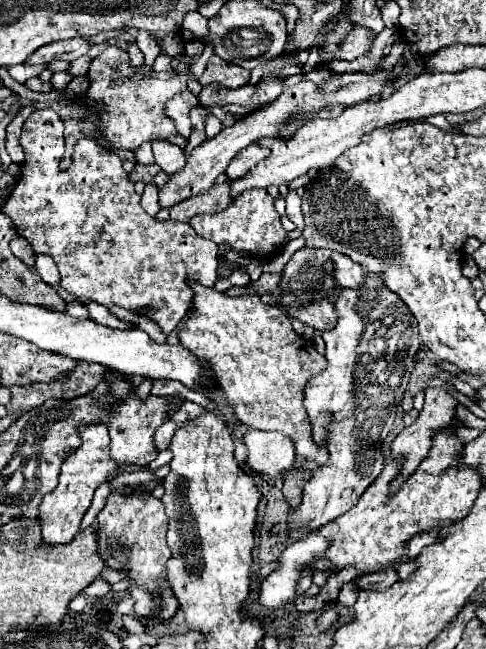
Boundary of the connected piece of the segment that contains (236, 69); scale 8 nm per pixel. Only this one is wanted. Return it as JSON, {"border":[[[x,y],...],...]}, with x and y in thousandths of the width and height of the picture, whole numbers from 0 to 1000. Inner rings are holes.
{"border":[[[486,99],[436,103],[430,100],[422,112],[407,120],[416,134],[434,128],[451,128],[469,137],[488,137],[508,129],[514,109]]]}

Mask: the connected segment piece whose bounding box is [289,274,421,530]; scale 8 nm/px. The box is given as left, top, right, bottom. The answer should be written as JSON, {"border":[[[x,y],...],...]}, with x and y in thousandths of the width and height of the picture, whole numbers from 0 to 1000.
{"border":[[[751,422],[739,444],[698,444],[693,456],[685,459],[685,471],[698,487],[693,499],[665,512],[665,524],[673,530],[669,552],[677,564],[669,573],[652,576],[652,582],[640,582],[640,592],[628,598],[628,626],[648,644],[648,678],[677,678],[681,706],[673,718],[656,718],[656,724],[648,724],[623,752],[619,780],[595,789],[595,814],[632,810],[636,817],[656,817],[665,807],[689,801],[693,795],[710,792],[710,786],[730,780],[747,755],[755,755],[755,749],[784,730],[800,709],[796,700],[805,678],[813,678],[813,672],[829,663],[817,659],[813,644],[825,635],[825,613],[854,564],[854,545],[866,536],[854,487],[837,478],[833,465],[792,441],[788,422]]]}

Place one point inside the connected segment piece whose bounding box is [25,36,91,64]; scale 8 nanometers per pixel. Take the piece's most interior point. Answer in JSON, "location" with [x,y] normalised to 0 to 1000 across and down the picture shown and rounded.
{"location":[144,76]}

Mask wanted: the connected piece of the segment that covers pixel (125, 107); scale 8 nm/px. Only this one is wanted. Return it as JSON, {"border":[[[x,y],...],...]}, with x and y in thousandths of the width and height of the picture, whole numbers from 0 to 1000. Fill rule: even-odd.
{"border":[[[220,71],[187,99],[183,105],[183,154],[195,157],[195,151],[216,154],[216,173],[208,176],[212,206],[237,228],[257,231],[282,231],[294,219],[319,219],[340,216],[348,210],[364,206],[356,182],[340,176],[340,157],[356,151],[364,142],[385,136],[385,126],[395,114],[362,112],[348,123],[315,120],[315,108],[302,99],[290,99],[282,105],[270,102],[270,89],[257,77],[241,71]],[[274,117],[294,117],[290,123],[278,123]]]}

